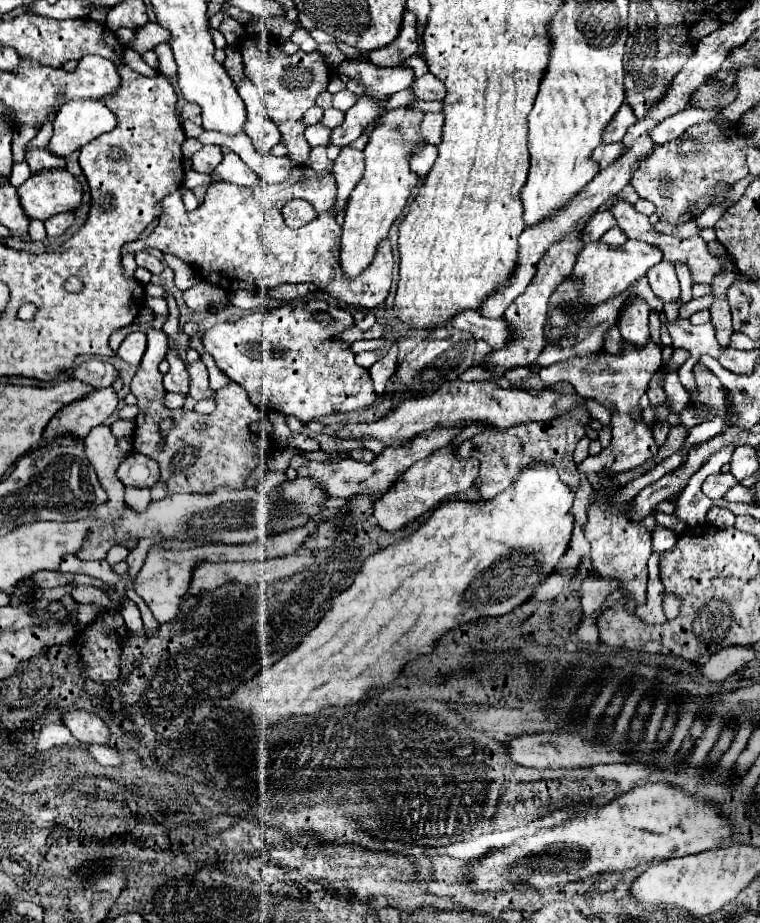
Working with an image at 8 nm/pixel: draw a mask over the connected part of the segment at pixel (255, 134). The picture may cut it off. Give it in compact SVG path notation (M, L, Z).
M244 76L244 80L238 84L238 94L246 104L246 122L242 126L242 132L250 136L252 146L260 154L270 154L270 150L278 144L280 134L276 124L266 112L266 106L256 90L256 86Z

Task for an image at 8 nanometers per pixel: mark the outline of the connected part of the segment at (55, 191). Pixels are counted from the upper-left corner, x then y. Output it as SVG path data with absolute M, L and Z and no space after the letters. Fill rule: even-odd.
M68 170L34 174L18 188L18 194L24 212L42 222L62 212L74 212L82 204L82 186Z

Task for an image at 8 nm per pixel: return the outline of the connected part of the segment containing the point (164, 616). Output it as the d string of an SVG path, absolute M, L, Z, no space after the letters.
M206 544L206 546L198 546L198 548L190 548L190 550L162 550L158 546L150 546L146 562L134 582L136 592L144 598L144 602L148 604L148 608L152 610L154 618L164 624L170 622L176 616L176 610L180 608L180 602L190 586L190 578L192 578L192 570L196 564L200 562L250 562L256 560L254 556L250 556L250 548L256 546L254 544L236 544L236 546L228 546L228 544Z

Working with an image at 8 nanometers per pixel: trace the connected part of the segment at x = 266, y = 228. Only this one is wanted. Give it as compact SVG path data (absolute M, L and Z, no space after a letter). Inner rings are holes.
M303 165L296 166L291 176L300 177L288 178L282 184L268 184L260 180L256 188L212 182L204 202L192 212L184 210L182 189L179 188L172 196L164 198L162 214L158 218L160 222L150 238L144 240L146 248L158 248L164 254L178 256L206 282L228 292L264 292L284 282L310 282L316 290L334 296L348 310L370 312L378 308L386 300L392 284L394 260L390 242L384 240L374 262L356 280L348 282L338 264L338 242L342 228L338 226L336 218L330 216L336 200L334 176L330 172L322 174ZM295 198L308 200L320 216L316 216L308 226L292 230L282 218L282 208Z

